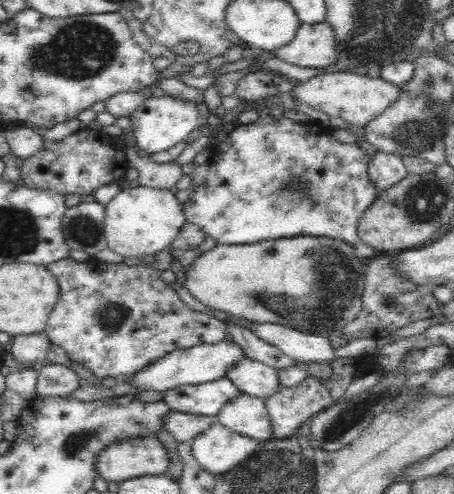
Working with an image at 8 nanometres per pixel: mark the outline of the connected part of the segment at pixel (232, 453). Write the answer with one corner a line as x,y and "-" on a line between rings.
214,422
191,441
195,460
212,475
223,474
238,467
259,448
259,441

